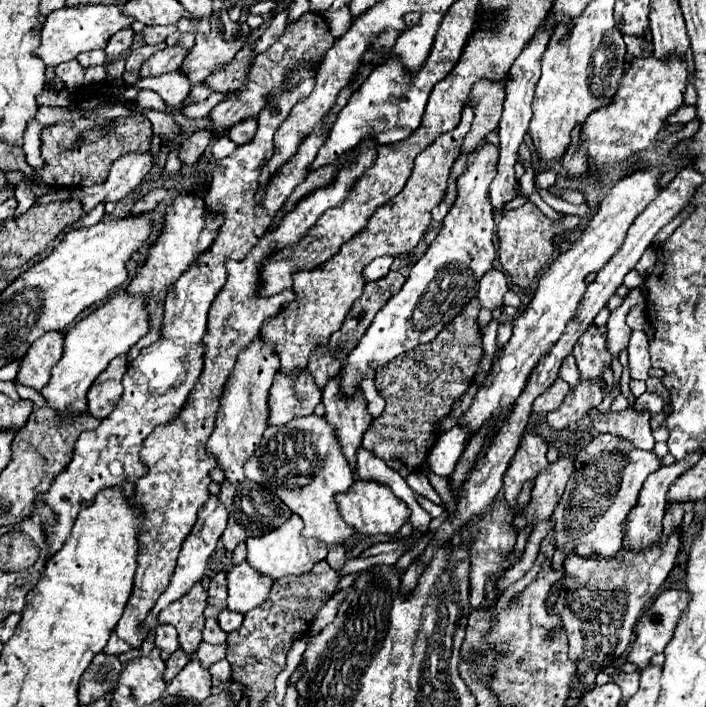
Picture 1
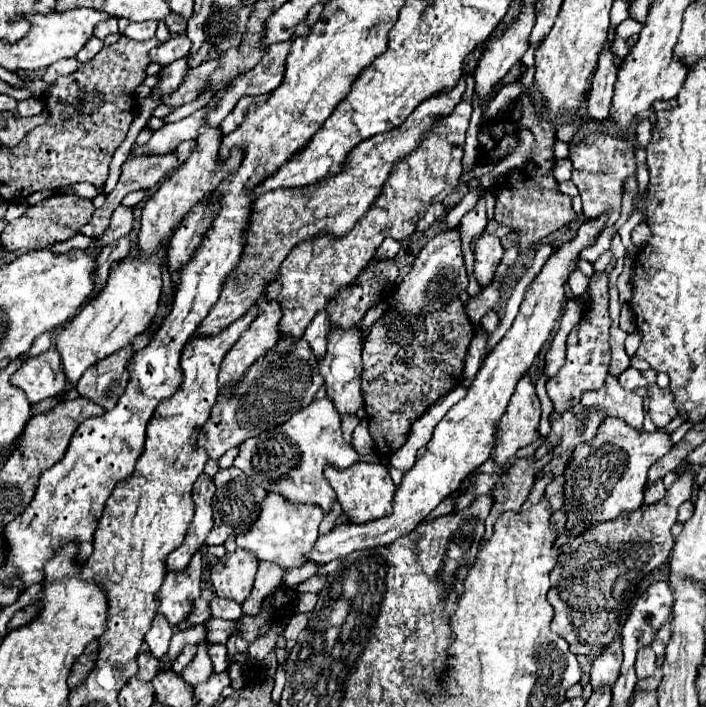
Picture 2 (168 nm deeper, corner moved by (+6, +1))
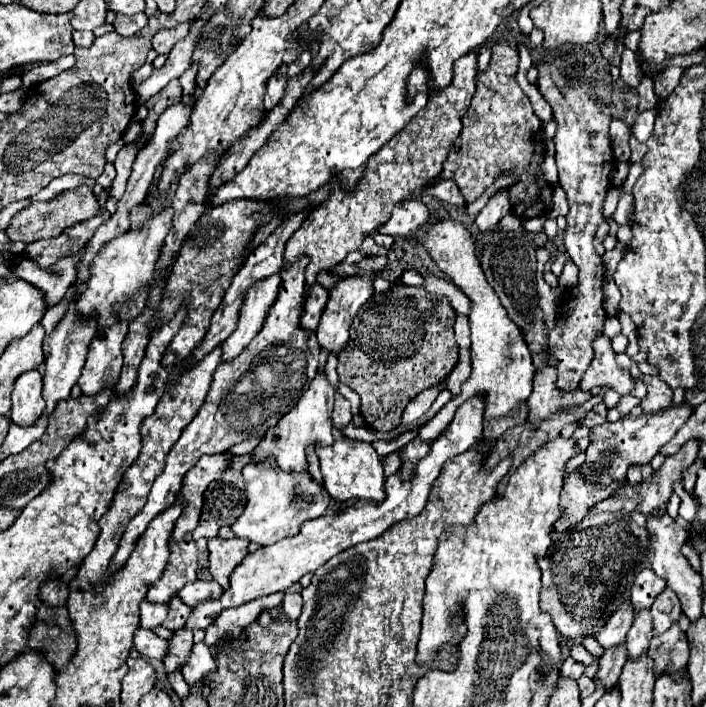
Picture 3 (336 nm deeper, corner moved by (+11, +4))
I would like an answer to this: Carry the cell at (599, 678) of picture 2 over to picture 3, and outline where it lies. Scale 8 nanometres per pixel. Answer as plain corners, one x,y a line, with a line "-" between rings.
624,602
624,604
610,616
610,620
606,622
606,626
596,634
598,644
600,644
602,648
614,648
614,646
624,644
626,634
628,634
628,628
632,626
632,620
634,620
632,606
630,606
630,602

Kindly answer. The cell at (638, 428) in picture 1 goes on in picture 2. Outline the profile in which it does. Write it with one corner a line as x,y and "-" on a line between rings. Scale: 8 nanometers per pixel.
611,373
601,389
585,391
585,395
581,395
581,403
585,407
599,407
607,417
621,417
631,427
643,429
643,399
633,391
625,391

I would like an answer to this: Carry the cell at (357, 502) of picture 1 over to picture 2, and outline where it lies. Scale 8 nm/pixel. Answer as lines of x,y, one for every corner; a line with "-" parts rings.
381,459
377,463
357,461
351,467
347,467
345,471
339,471
339,469
333,469
333,465
327,465
325,479
329,481
333,491
337,493
337,499
339,499
347,519
353,523
367,523
367,521
385,517
393,511
395,485
393,485
389,471
387,471
387,459

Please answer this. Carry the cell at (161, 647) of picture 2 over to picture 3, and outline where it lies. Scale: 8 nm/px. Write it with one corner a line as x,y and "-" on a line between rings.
144,600
144,604
140,604
140,626
146,630
154,630
156,626
160,626
168,616
168,606
166,604
152,604
148,600

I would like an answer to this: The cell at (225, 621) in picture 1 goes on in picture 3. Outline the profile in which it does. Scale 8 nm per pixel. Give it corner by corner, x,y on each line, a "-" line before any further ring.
196,580
192,584
186,584
178,596
190,606
190,608
196,608
198,604
210,600
210,598
220,598
224,594
224,590
220,588
220,584
216,584
214,580
212,582
202,582
202,580

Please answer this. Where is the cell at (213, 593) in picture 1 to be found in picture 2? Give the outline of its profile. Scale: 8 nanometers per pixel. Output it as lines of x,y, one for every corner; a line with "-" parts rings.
205,589
195,601
193,601
193,611
191,611
191,617
187,619
187,623
191,625
199,625
199,623
205,623
209,617
211,617
211,611
209,611
209,599
213,597
213,589

